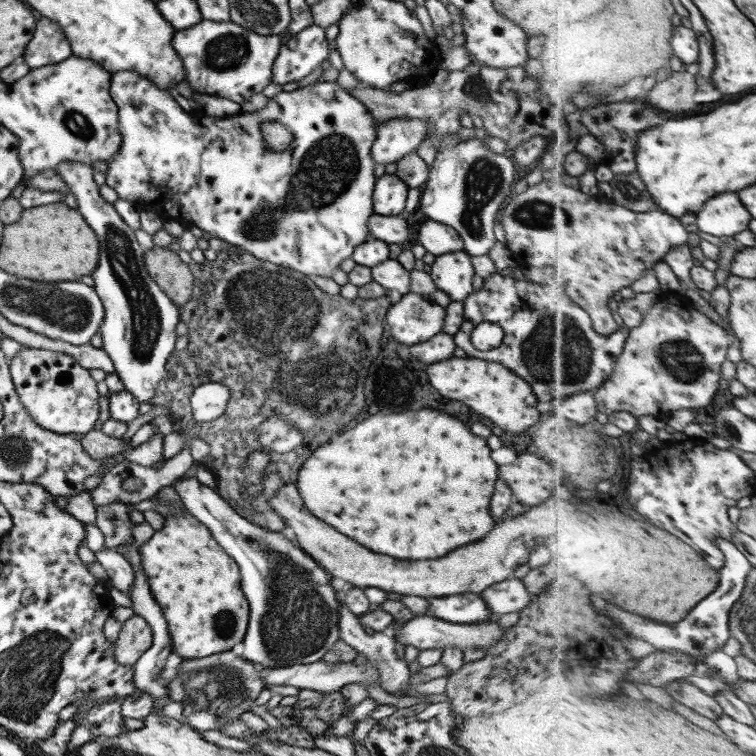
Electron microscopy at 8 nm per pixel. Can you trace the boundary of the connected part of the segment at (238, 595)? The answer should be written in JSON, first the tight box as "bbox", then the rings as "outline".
{"bbox":[137,486,248,658],"outline":[[[173,486],[161,487],[156,496],[171,507],[178,507],[182,514],[163,516],[162,528],[155,531],[149,540],[141,544],[137,552],[140,568],[147,579],[147,584],[149,584],[151,596],[163,612],[172,651],[185,658],[201,658],[225,652],[233,644],[243,640],[245,626],[248,624],[248,604],[246,598],[243,598],[241,588],[239,588],[237,566],[217,546],[205,526],[186,512]]]}

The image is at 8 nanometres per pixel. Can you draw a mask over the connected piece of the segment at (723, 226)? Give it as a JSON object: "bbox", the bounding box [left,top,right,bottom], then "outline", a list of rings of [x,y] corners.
{"bbox":[695,193,753,238],"outline":[[[723,193],[709,199],[695,215],[701,231],[720,238],[748,230],[753,219],[738,193]]]}

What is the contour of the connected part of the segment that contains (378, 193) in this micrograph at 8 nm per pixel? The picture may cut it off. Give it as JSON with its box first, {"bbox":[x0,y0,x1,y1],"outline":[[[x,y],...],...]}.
{"bbox":[372,174,407,216],"outline":[[[395,174],[377,177],[372,192],[373,212],[381,216],[397,216],[405,206],[407,190],[407,185]]]}

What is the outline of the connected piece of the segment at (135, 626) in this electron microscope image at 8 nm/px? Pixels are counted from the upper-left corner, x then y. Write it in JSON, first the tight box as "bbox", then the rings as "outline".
{"bbox":[113,614,152,666],"outline":[[[133,614],[125,620],[114,642],[113,658],[117,664],[132,666],[134,662],[149,648],[152,633],[147,621]]]}

